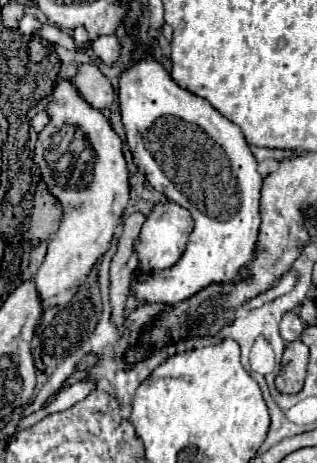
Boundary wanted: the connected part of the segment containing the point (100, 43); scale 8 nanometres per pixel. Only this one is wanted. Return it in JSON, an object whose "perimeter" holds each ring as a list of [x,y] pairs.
{"perimeter":[[[105,35],[105,37],[99,37],[95,43],[93,43],[93,51],[95,55],[107,63],[107,65],[115,65],[115,59],[119,55],[119,41],[115,35]]]}

